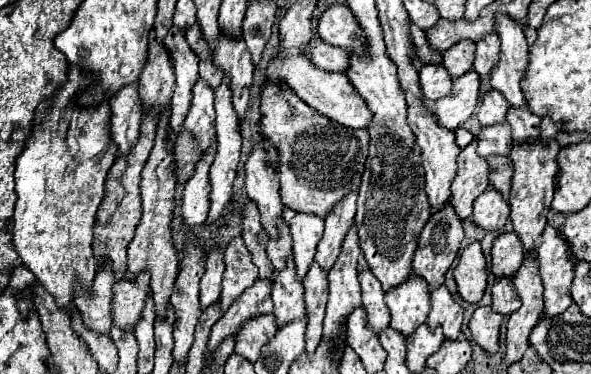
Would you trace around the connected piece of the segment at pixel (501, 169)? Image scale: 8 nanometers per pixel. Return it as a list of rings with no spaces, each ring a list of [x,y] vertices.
[[[491,156],[491,158],[487,158],[487,164],[491,168],[491,174],[489,174],[491,186],[495,190],[499,190],[505,200],[509,200],[511,178],[513,178],[513,162],[509,158],[503,158],[503,156]]]

